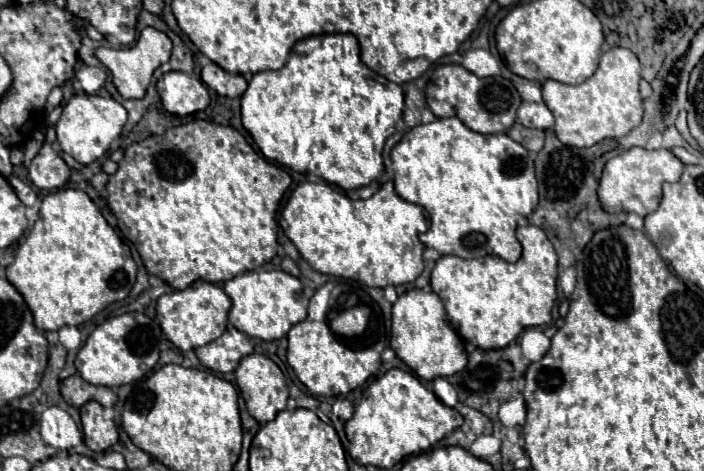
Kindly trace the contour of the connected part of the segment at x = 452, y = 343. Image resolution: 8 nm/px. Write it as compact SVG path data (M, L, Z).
M410 289L398 297L392 307L390 347L424 381L450 377L462 371L468 363L464 341L450 327L440 297L430 289Z

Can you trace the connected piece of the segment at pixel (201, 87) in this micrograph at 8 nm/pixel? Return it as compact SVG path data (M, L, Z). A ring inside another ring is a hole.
M168 71L158 79L158 93L168 113L190 115L202 111L210 103L206 85L182 71Z

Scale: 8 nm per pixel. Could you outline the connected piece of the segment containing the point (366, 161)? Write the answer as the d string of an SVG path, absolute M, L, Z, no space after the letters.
M314 35L300 45L304 49L292 49L282 69L262 71L252 77L242 95L242 125L266 159L298 173L322 177L344 191L364 187L384 171L382 147L402 117L404 91L398 83L384 79L360 61L360 47L354 35Z

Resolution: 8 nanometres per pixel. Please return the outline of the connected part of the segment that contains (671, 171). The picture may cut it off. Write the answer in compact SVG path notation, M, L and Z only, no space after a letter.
M632 147L626 153L612 157L602 171L600 185L598 185L598 199L604 211L608 213L636 213L640 217L656 211L662 199L662 183L664 181L678 181L682 175L684 163L678 161L668 149L648 151L642 147Z

